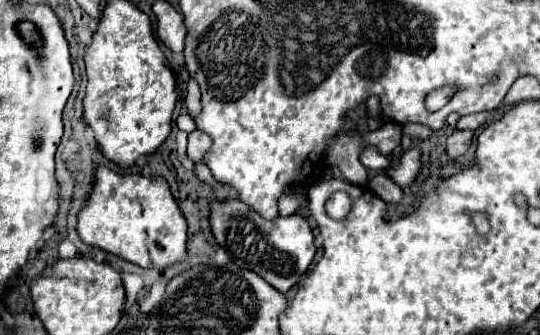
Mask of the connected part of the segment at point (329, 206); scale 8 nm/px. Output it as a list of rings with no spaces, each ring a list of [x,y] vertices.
[[[341,191],[333,193],[325,203],[325,211],[333,219],[343,219],[349,213],[349,209],[351,209],[351,199],[347,193],[341,193]]]

